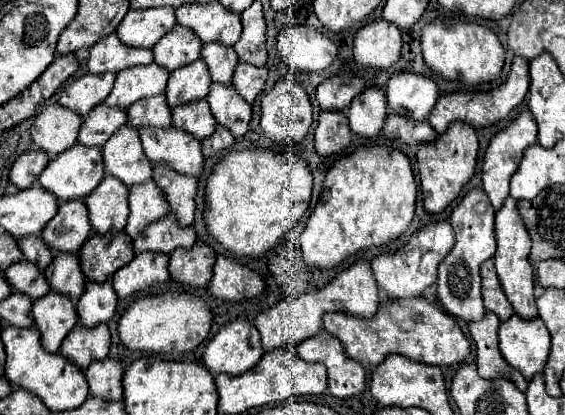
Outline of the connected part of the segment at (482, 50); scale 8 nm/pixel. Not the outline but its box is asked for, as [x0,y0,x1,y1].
[422,18,504,84]

